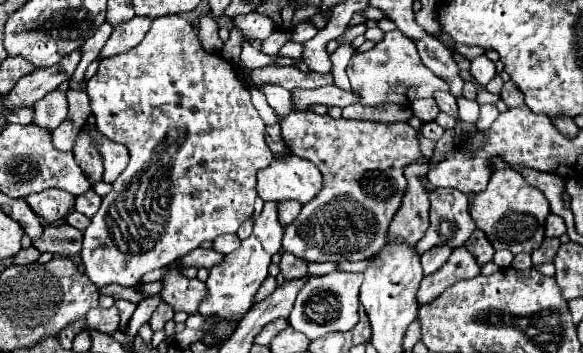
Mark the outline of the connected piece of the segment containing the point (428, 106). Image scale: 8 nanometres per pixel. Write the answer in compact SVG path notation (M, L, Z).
M434 97L414 101L414 103L412 103L412 111L414 111L414 115L416 115L418 119L422 119L424 123L426 123L426 121L434 121L436 115L440 113L440 109L438 109Z

